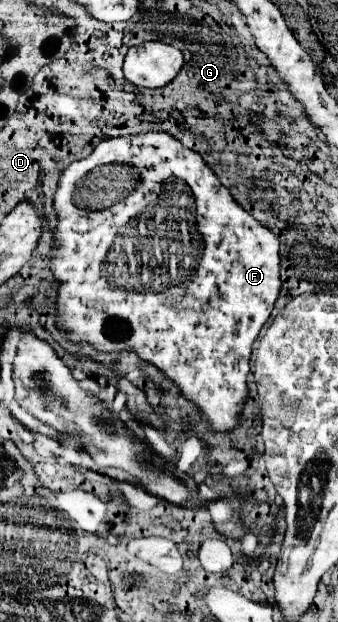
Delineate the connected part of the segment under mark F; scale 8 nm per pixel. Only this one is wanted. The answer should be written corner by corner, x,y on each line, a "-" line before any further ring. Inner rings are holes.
150,131
150,133
146,133
146,135
124,135
124,137
114,137
114,139
106,139
106,141
102,141
102,143
100,143
100,145
96,145
96,149
94,149
94,151
92,151
92,153
90,153
90,157
84,157
84,159
80,159
80,161
74,161
74,163
70,163
70,165
68,165
68,169
66,169
66,171
64,171
64,173
62,173
62,177
60,177
60,183
58,183
58,191
56,191
56,195
54,195
54,209
56,209
56,213
58,213
58,227
56,227
56,233
54,233
54,239
56,239
56,249
54,249
54,253
52,253
52,263
50,263
50,269
52,269
52,273
54,273
54,277
56,277
56,279
58,279
58,281
60,281
60,289
58,289
58,321
56,321
56,327
60,327
60,329
66,329
66,331
68,331
68,339
70,339
70,341
90,341
90,343
92,343
92,345
94,345
94,347
96,347
96,349
98,349
98,351
122,351
122,349
134,349
134,351
136,351
136,353
138,353
138,355
140,355
140,359
144,359
144,361
150,361
150,363
154,363
154,365
156,365
156,367
160,367
160,369
162,369
162,371
164,371
164,373
166,373
166,375
168,375
168,377
170,377
170,379
172,379
172,381
174,381
174,383
176,383
176,385
178,385
178,387
180,387
180,391
182,391
182,393
184,393
184,395
186,395
186,397
188,397
188,399
190,399
190,401
194,401
194,403
196,403
196,405
198,405
198,407
200,407
200,409
202,409
202,413
204,413
204,417
206,417
206,419
208,419
208,421
210,421
210,423
212,423
212,427
214,427
214,429
216,429
216,431
228,431
228,429
232,429
232,427
234,427
234,425
236,425
236,417
238,417
238,413
240,413
240,411
242,411
242,405
244,405
244,401
246,401
246,397
248,397
248,387
246,387
246,375
248,375
248,371
250,371
250,367
248,367
248,361
250,361
250,351
252,351
252,343
254,343
254,339
256,339
256,337
258,337
258,333
260,333
260,329
262,329
262,327
264,327
264,323
266,323
266,321
268,321
268,317
270,317
270,313
272,313
272,307
274,307
274,301
276,301
276,297
278,297
278,293
280,293
280,257
278,257
278,239
276,239
276,237
274,237
274,233
272,233
272,231
270,231
270,229
266,229
266,227
264,227
264,225
260,225
260,223
258,223
258,221
256,221
256,219
254,219
254,217
250,217
250,213
248,213
248,211
244,211
244,207
242,207
242,205
240,205
240,203
238,203
238,201
236,201
236,199
234,199
234,197
232,197
232,195
230,195
230,191
228,191
228,189
226,189
226,187
224,187
224,185
222,185
222,183
220,183
220,179
218,179
218,177
216,177
216,173
214,173
214,171
212,171
212,169
210,169
210,167
208,167
208,165
206,165
206,161
204,161
204,159
202,159
202,157
200,157
200,153
196,153
196,151
192,151
192,149
188,149
188,147
184,147
184,145
182,145
182,143
180,143
180,141
178,141
178,139
176,139
176,137
172,137
172,135
170,135
170,133
164,133
164,131
160,131
160,133
154,133
154,131
-
134,175
136,175
136,177
138,177
138,179
140,179
140,181
142,181
142,185
136,185
136,183
134,183
-
172,277
176,277
176,279
186,279
186,281
184,281
184,283
178,283
178,285
172,285
172,287
166,287
166,289
164,289
164,291
154,291
154,287
148,287
148,285
146,285
146,283
144,283
144,281
146,281
146,279
172,279

